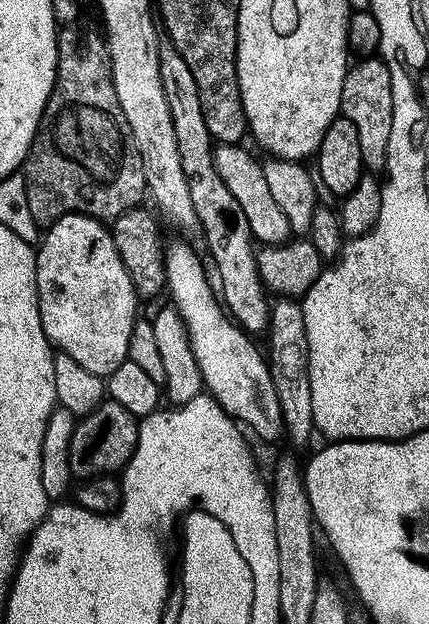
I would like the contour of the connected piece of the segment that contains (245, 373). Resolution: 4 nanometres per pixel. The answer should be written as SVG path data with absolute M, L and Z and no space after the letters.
M170 244L166 248L167 293L173 296L172 308L177 310L189 328L191 351L195 351L195 363L199 363L199 371L205 380L204 388L208 396L214 397L223 411L240 422L250 434L258 433L265 441L281 441L286 436L283 410L279 405L275 383L272 382L266 354L260 353L253 342L256 340L227 315L207 269L206 273L191 246Z

